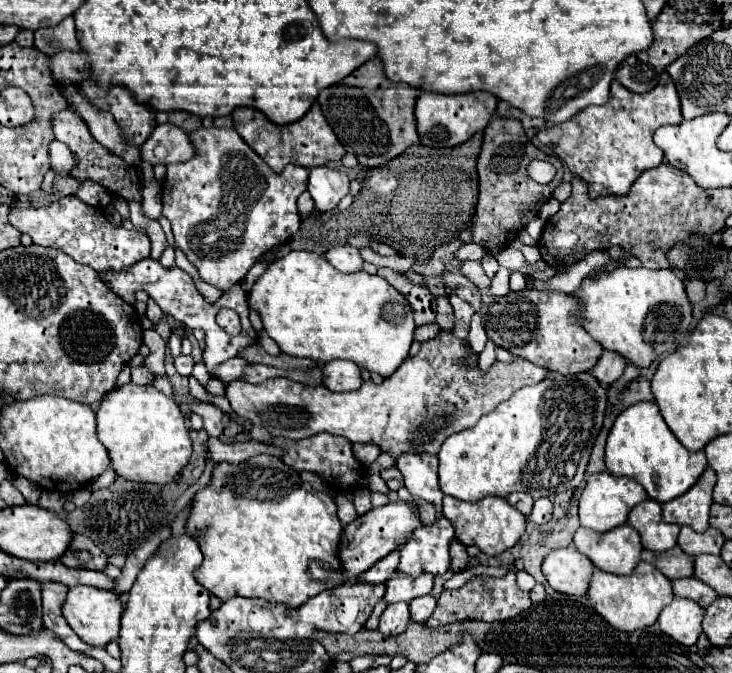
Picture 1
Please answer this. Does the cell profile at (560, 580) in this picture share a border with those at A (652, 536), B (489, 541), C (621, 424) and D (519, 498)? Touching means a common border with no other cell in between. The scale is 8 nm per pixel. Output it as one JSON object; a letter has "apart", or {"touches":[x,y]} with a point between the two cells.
{"A":"apart","B":"apart","C":"apart","D":"apart"}

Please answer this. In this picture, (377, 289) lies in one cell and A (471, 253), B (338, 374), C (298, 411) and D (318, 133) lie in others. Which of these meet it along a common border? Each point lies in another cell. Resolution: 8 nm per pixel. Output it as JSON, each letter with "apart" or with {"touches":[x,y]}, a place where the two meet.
{"A":"apart","B":{"touches":[344,359]},"C":{"touches":[397,368]},"D":"apart"}

